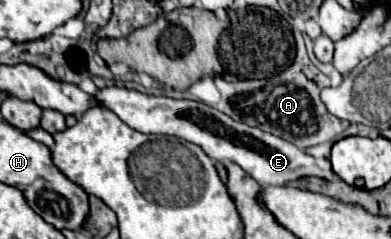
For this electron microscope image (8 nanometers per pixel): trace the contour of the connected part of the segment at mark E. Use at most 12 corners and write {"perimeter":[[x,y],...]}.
{"perimeter":[[118,88],[96,100],[142,134],[176,136],[260,186],[322,170],[310,154],[202,102]]}

